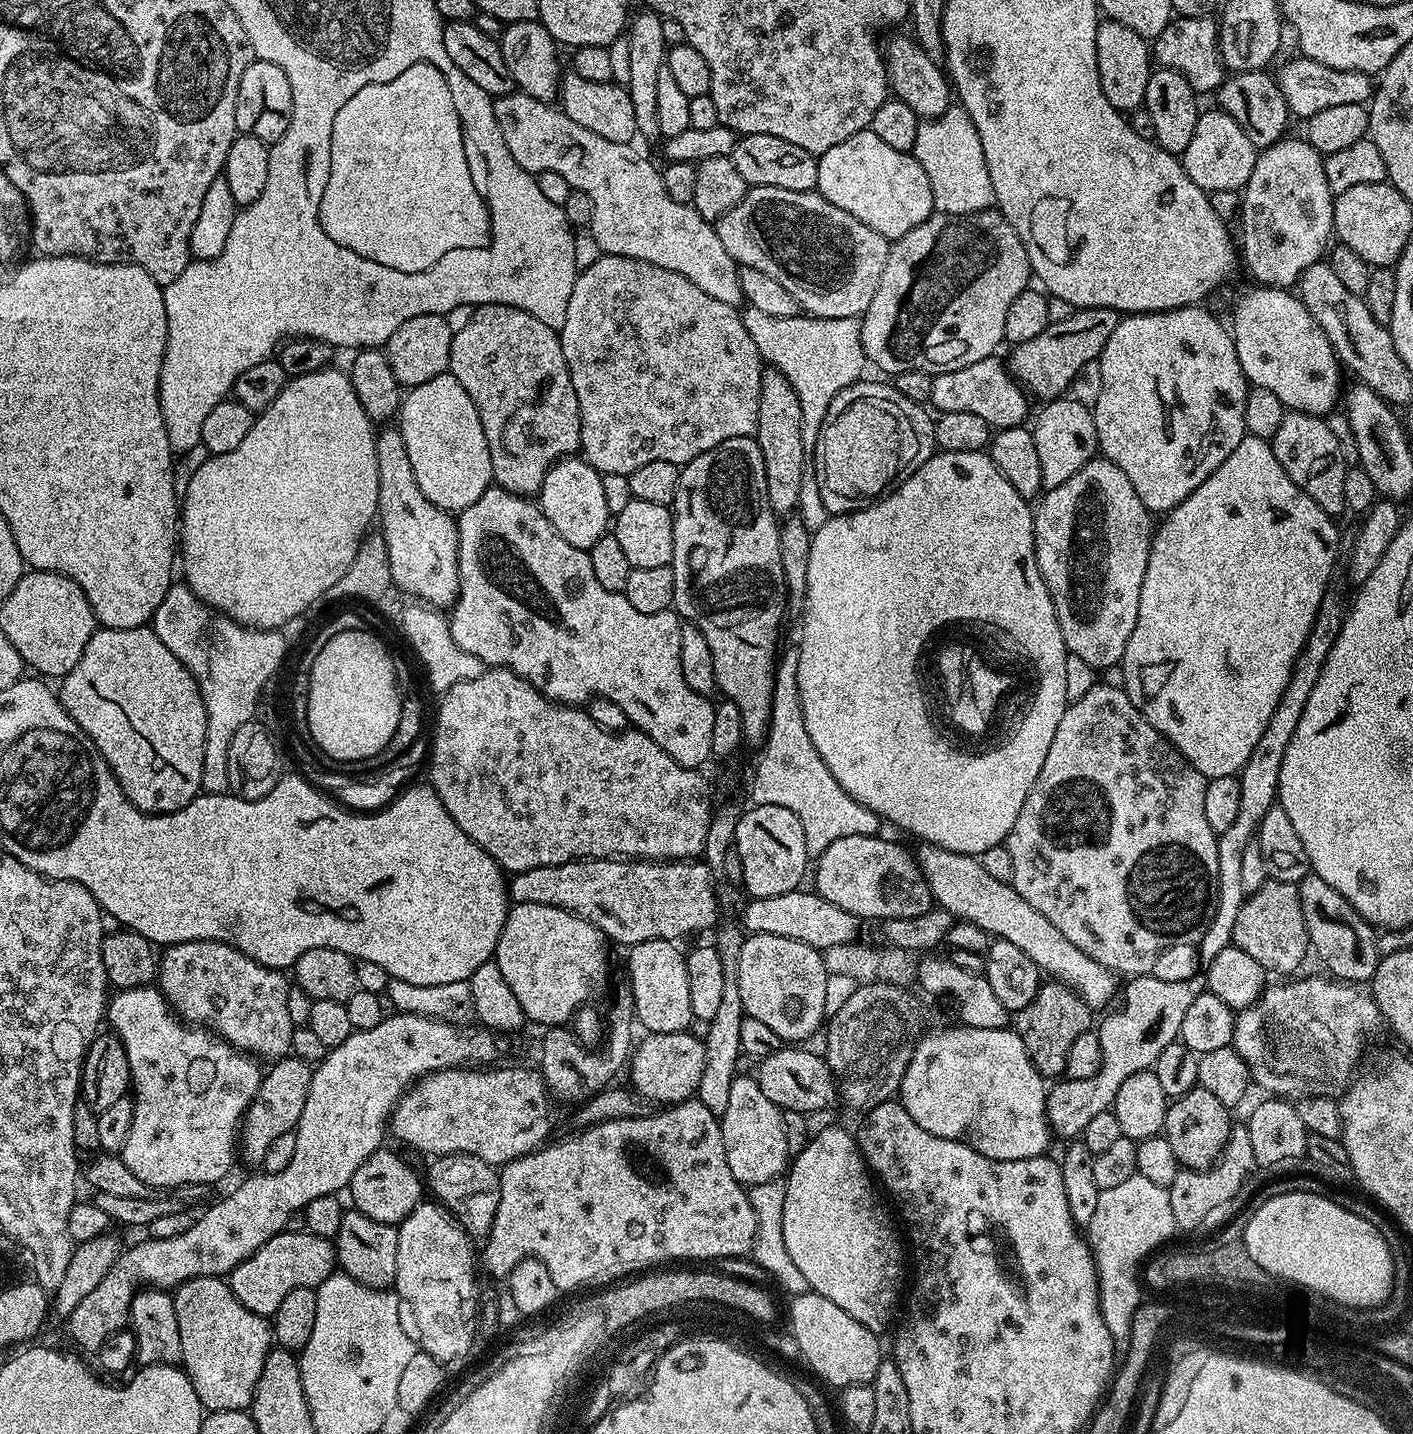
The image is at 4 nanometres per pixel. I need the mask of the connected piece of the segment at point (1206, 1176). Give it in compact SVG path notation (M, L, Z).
M1233 1127L1224 1153L1211 1168L1205 1168L1202 1172L1181 1170L1172 1185L1167 1188L1170 1194L1170 1210L1174 1210L1177 1229L1181 1233L1212 1232L1215 1228L1222 1227L1227 1220L1234 1219L1252 1196L1251 1190L1244 1187L1256 1171L1258 1165L1247 1127Z

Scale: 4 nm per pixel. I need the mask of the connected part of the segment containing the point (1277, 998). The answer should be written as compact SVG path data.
M1304 976L1301 980L1288 978L1285 984L1269 983L1249 1008L1236 1012L1231 1047L1244 1059L1251 1079L1256 1084L1260 1083L1268 1091L1265 1093L1273 1097L1339 1097L1354 1079L1356 1063L1364 1052L1368 1035L1376 1027L1381 1027L1382 1017L1378 1006L1365 989L1364 992L1360 989L1363 987L1324 976Z

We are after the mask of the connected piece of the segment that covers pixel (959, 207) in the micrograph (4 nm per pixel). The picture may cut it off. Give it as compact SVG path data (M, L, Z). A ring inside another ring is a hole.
M953 106L938 118L921 122L911 153L922 170L926 170L926 178L930 178L936 212L965 216L993 207L996 195L992 189L990 174L986 170L986 154L982 150L982 142L978 138L974 122L963 108Z

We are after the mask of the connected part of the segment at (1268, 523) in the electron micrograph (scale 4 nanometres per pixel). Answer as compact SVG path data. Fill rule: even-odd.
M1247 434L1242 438L1242 442L1238 442L1238 446L1234 446L1234 454L1230 454L1230 458L1226 458L1226 462L1222 462L1222 466L1218 466L1218 470L1214 470L1214 474L1210 474L1210 478L1206 478L1206 482L1202 482L1202 486L1198 486L1198 490L1194 490L1194 494L1190 494L1178 507L1172 509L1161 520L1164 521L1161 524L1159 521L1152 537L1150 562L1146 566L1146 578L1142 582L1142 598L1138 598L1138 622L1134 626L1134 634L1130 634L1130 642L1126 642L1126 654L1122 661L1126 674L1123 689L1127 692L1130 702L1134 702L1136 709L1150 722L1150 726L1154 726L1154 730L1161 732L1205 778L1213 780L1223 776L1236 776L1240 769L1244 767L1246 758L1250 758L1250 753L1254 750L1254 745L1258 743L1258 738L1262 738L1262 730L1266 730L1266 722L1270 722L1270 714L1274 714L1274 710L1290 682L1298 654L1304 649L1304 644L1308 640L1310 630L1316 621L1320 603L1323 602L1326 593L1329 591L1328 579L1331 578L1332 571L1336 568L1336 551L1340 548L1340 532L1336 529L1337 521L1328 516L1326 510L1322 510L1322 506L1318 506L1318 502L1314 502L1314 498L1310 498L1310 494L1301 490L1290 478L1290 474L1286 474L1286 470L1282 470L1282 462L1278 462L1269 441L1254 438Z

